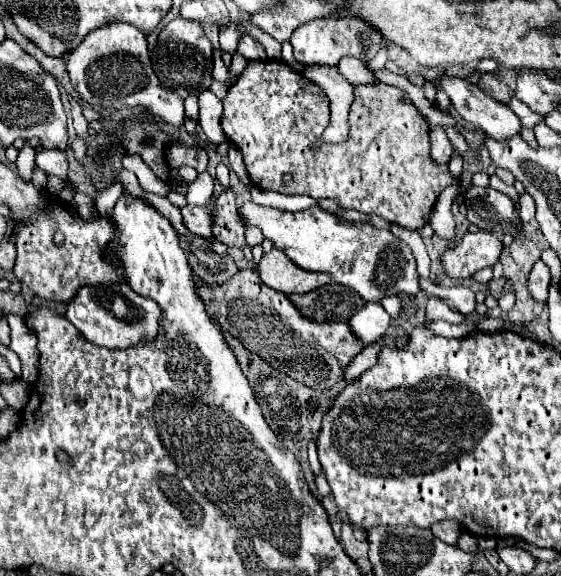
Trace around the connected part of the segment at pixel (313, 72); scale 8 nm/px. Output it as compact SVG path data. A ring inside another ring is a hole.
M329 66L305 68L305 78L315 82L317 86L321 86L323 92L329 96L331 122L329 122L329 128L323 132L323 140L327 140L331 144L339 144L341 142L341 116L347 116L347 112L355 100L353 86L339 74L337 68L329 68Z

